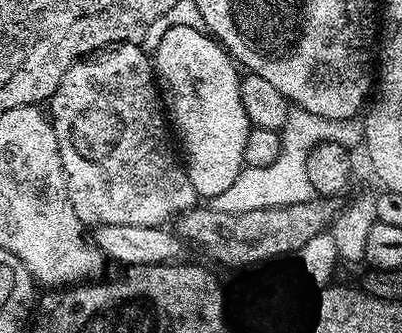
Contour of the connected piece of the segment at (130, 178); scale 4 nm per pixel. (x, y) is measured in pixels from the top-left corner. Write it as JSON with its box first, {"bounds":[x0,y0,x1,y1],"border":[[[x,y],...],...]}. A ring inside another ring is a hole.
{"bounds":[49,43,197,227],"border":[[[139,43],[112,45],[90,59],[80,59],[75,64],[70,65],[65,71],[61,83],[55,88],[55,93],[49,98],[50,105],[49,116],[51,118],[51,126],[57,135],[57,147],[61,155],[63,170],[67,176],[69,199],[73,203],[73,211],[77,211],[80,221],[91,227],[96,225],[112,225],[113,223],[126,223],[129,227],[166,226],[168,222],[178,217],[179,214],[188,213],[190,209],[196,208],[197,198],[193,191],[193,183],[189,183],[186,168],[181,164],[177,153],[177,158],[175,158],[175,153],[171,150],[170,143],[167,142],[169,129],[165,124],[164,110],[161,108],[161,94],[157,88],[152,58],[142,49]]]}

